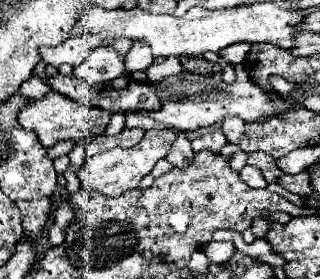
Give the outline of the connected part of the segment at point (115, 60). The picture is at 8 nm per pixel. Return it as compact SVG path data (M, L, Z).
M101 46L101 48L93 50L83 64L73 68L73 74L87 84L109 82L117 76L125 76L125 78L133 80L133 74L127 72L127 68L125 68L125 56L121 56L111 46Z

